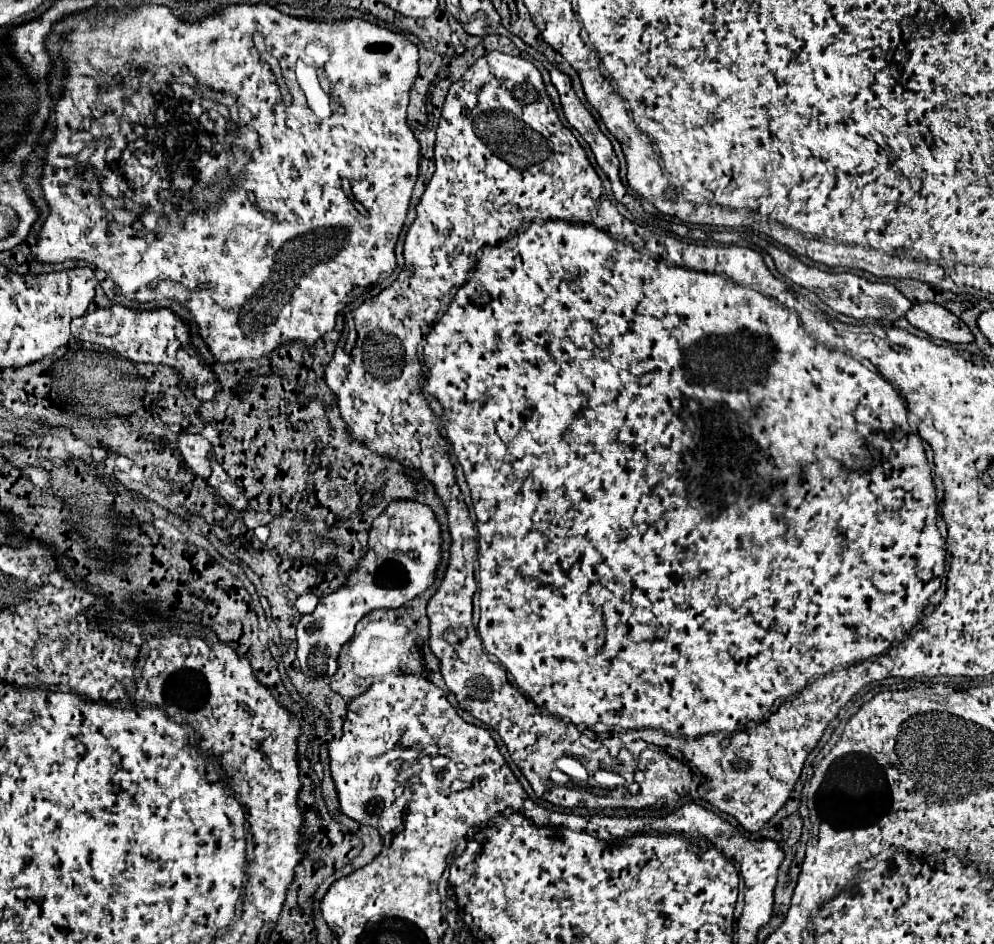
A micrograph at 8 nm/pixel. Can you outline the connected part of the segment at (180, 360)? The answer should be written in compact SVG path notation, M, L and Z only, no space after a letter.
M109 306L109 308L95 310L95 312L87 312L81 318L75 318L71 322L71 334L75 338L79 338L79 340L87 340L87 342L93 342L93 344L101 344L101 346L105 346L109 350L115 350L115 352L119 352L121 356L125 356L125 358L129 358L133 362L167 364L167 366L175 368L175 370L181 372L181 376L185 376L189 380L189 384L195 388L195 396L201 402L213 400L217 391L221 390L221 386L212 373L210 366L205 365L199 357L193 357L189 354L191 352L189 326L181 318L177 318L171 310L161 308L161 310L153 310L153 312L133 312L131 308L125 308L125 306Z

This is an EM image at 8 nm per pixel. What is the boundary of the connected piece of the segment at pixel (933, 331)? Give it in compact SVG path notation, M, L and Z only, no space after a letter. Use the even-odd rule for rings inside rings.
M923 302L915 304L905 318L919 330L927 332L931 338L947 340L951 344L967 344L973 342L971 330L965 326L963 320L959 320L955 314L951 314L941 304Z

